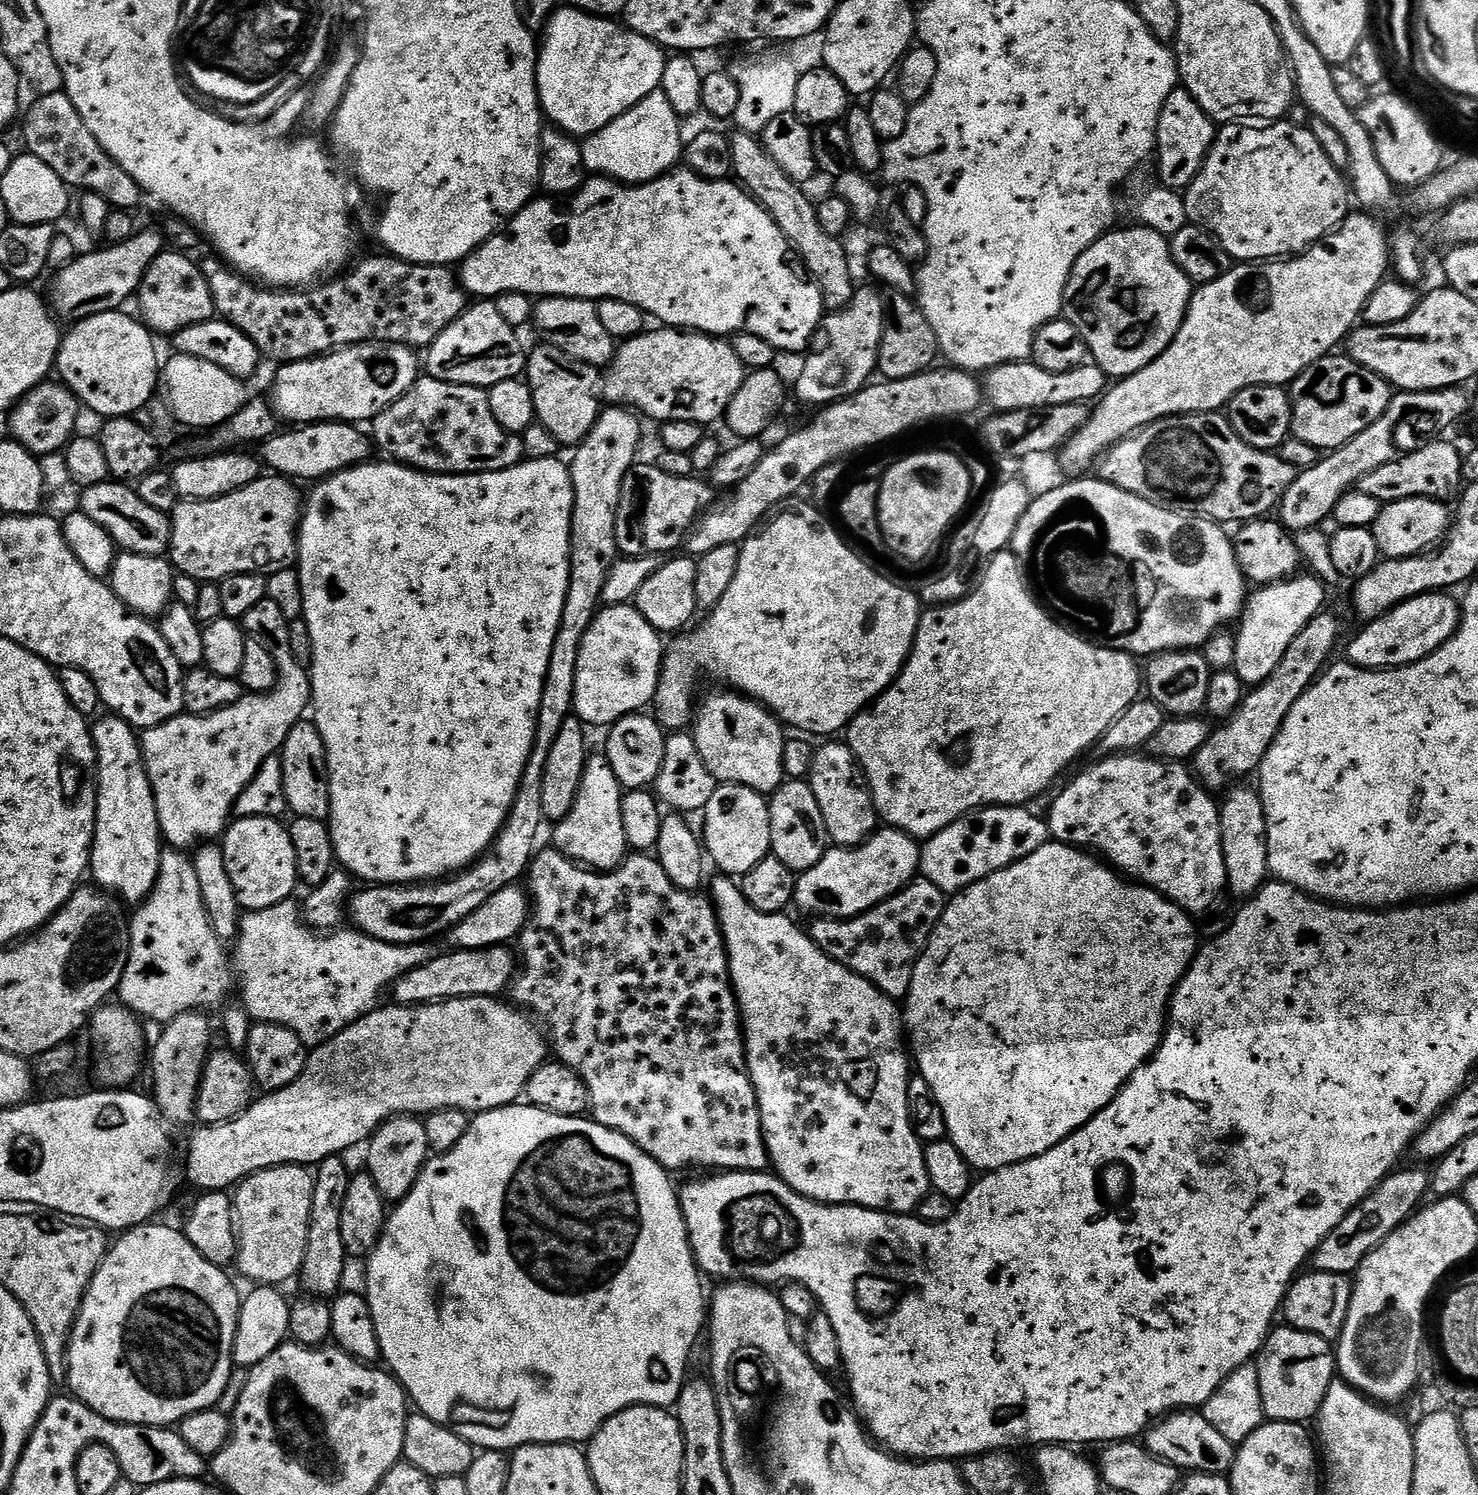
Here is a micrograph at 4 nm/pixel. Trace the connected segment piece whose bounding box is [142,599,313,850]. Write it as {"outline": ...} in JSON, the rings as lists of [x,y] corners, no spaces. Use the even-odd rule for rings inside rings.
{"outline":[[[266,599],[258,602],[246,618],[246,628],[275,650],[278,661],[278,679],[276,687],[268,692],[246,694],[234,706],[217,712],[203,714],[181,714],[173,720],[162,722],[147,729],[142,736],[144,764],[148,768],[148,777],[154,790],[156,809],[160,818],[160,831],[163,839],[168,840],[175,849],[192,850],[198,842],[208,842],[223,837],[236,810],[236,800],[250,786],[266,758],[277,755],[284,747],[284,739],[292,727],[305,719],[307,710],[313,703],[312,677],[309,669],[304,668],[295,652],[292,651],[292,624],[278,602]]]}

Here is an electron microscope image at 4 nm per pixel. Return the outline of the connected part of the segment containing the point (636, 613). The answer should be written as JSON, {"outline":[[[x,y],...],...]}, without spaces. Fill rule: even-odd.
{"outline":[[[631,603],[601,607],[596,617],[592,619],[592,624],[584,636],[583,646],[580,648],[575,715],[588,726],[591,724],[611,726],[623,716],[643,713],[655,701],[656,691],[660,685],[660,669],[664,667],[666,655],[666,644],[660,640],[663,640],[661,633],[657,632],[656,627],[642,615],[639,608]]]}

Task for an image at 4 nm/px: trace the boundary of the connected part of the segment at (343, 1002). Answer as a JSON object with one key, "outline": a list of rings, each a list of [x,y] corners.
{"outline":[[[289,898],[269,908],[248,912],[241,921],[234,947],[236,960],[244,971],[244,992],[252,999],[251,1019],[266,1024],[285,1024],[309,1045],[319,1046],[325,1040],[332,1040],[343,1028],[349,1028],[369,1012],[375,1012],[376,999],[383,994],[384,988],[391,989],[401,976],[432,960],[434,949],[428,942],[391,944],[359,930],[332,930],[321,934],[306,923],[301,905],[294,901]]]}

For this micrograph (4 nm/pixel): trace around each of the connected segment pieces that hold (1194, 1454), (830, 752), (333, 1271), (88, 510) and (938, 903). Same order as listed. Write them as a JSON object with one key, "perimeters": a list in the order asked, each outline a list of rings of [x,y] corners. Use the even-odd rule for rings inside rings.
{"perimeters":[[[[1180,1410],[1168,1414],[1147,1429],[1146,1447],[1154,1456],[1167,1460],[1178,1470],[1203,1470],[1208,1474],[1228,1474],[1236,1460],[1237,1449],[1202,1414],[1192,1410]]],[[[824,742],[816,748],[816,756],[812,759],[812,771],[810,783],[815,790],[820,804],[823,806],[823,814],[829,829],[830,840],[836,846],[855,846],[863,844],[878,828],[878,813],[876,800],[872,796],[872,789],[865,777],[864,769],[860,767],[856,753],[847,743],[832,744],[836,742]]],[[[343,1155],[328,1156],[314,1172],[316,1200],[312,1204],[312,1222],[308,1234],[308,1257],[305,1258],[304,1264],[300,1268],[298,1280],[299,1283],[304,1283],[305,1290],[303,1291],[305,1293],[317,1298],[332,1298],[341,1291],[342,1285],[340,1283],[344,1280],[344,1267],[350,1263],[348,1251],[342,1242],[342,1206],[346,1202],[346,1192],[350,1190],[353,1173],[348,1172],[347,1166],[344,1165],[344,1159]]],[[[105,482],[83,489],[79,507],[98,526],[112,535],[113,540],[125,552],[137,552],[147,556],[164,556],[172,547],[172,521],[169,513],[142,502],[139,491],[124,482]]],[[[920,878],[861,916],[813,919],[810,935],[839,964],[866,977],[887,996],[904,998],[912,989],[916,963],[944,917],[945,907],[946,893],[934,886],[934,882]]]]}

